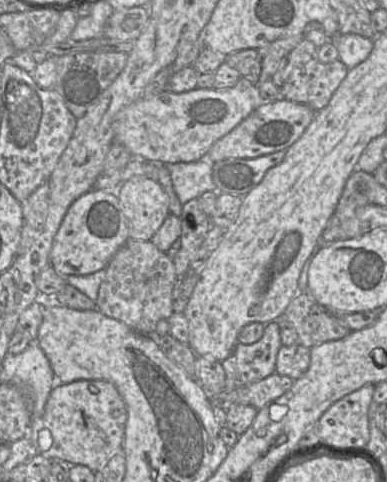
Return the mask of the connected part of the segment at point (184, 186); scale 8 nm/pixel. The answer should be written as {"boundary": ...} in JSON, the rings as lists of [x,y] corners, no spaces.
{"boundary":[[[202,158],[198,161],[167,164],[173,189],[182,205],[205,192],[216,191],[212,179],[213,163],[208,158]]]}

